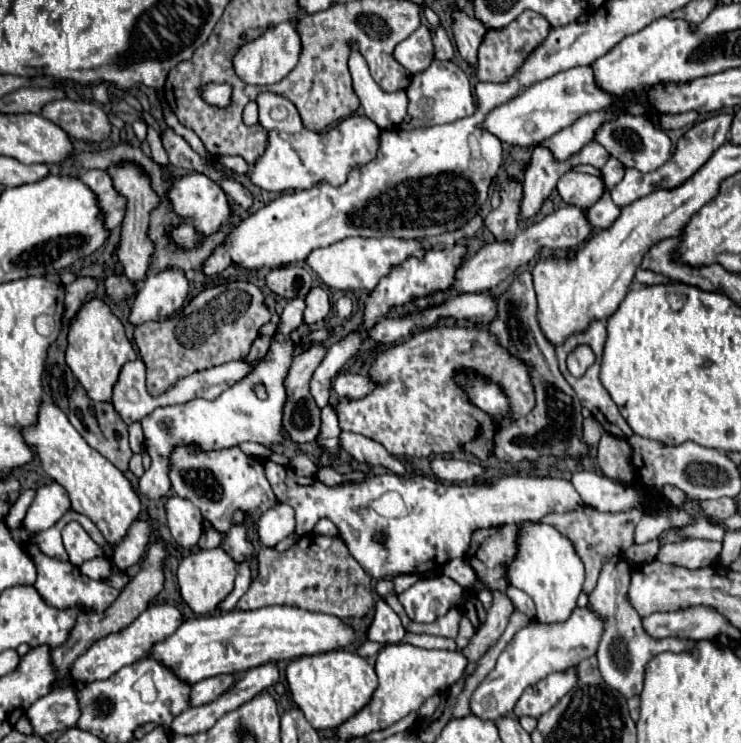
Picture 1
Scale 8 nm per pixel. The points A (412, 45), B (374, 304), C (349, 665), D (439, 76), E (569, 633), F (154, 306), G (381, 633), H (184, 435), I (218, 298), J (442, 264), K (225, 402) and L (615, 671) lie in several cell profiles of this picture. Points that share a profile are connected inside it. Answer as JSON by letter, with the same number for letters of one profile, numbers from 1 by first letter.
{"A":1,"B":2,"C":3,"D":4,"E":5,"F":6,"G":7,"H":8,"I":9,"J":2,"K":8,"L":10}

